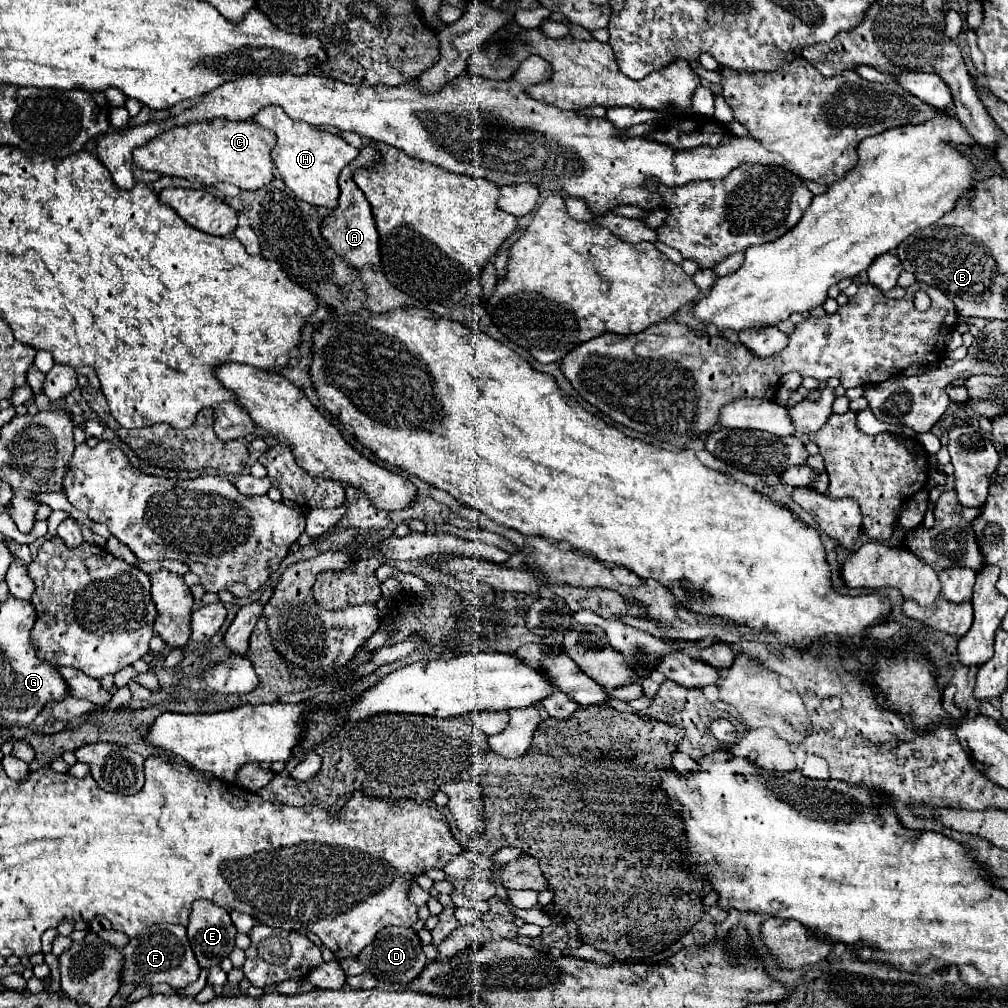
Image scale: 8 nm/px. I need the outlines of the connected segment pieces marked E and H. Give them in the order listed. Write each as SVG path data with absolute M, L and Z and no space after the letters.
M197 900L189 914L187 938L201 968L221 964L223 958L235 948L235 926L229 912L211 904L209 900Z
M275 106L263 108L263 112L259 112L259 116L255 116L255 122L277 134L277 144L275 144L271 156L273 156L275 168L283 176L283 182L295 192L295 196L299 196L301 200L305 200L313 206L323 206L323 208L335 210L337 200L339 200L337 178L339 178L341 170L359 154L359 150L349 146L339 136L333 136L315 126L291 120L281 108L275 108Z

